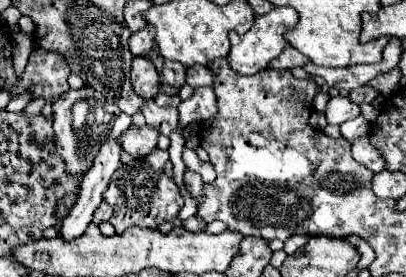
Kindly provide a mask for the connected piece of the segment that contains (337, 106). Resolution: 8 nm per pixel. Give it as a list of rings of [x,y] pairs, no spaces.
[[[344,95],[332,97],[328,101],[326,117],[328,117],[328,123],[332,123],[332,125],[342,125],[344,121],[354,119],[358,115],[360,115],[360,107],[356,103],[352,103],[352,101],[348,101]]]

